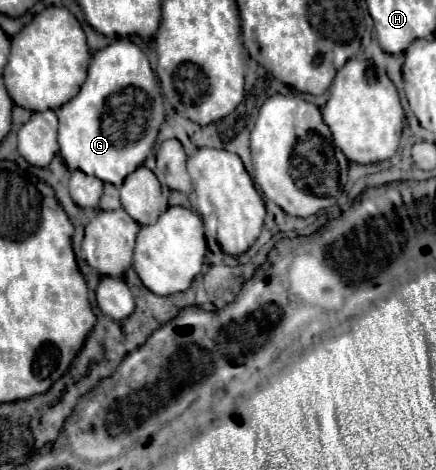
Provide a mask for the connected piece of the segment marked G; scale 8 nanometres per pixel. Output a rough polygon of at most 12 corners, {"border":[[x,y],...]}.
{"border":[[130,39],[96,51],[56,109],[70,171],[122,185],[164,121]]}

